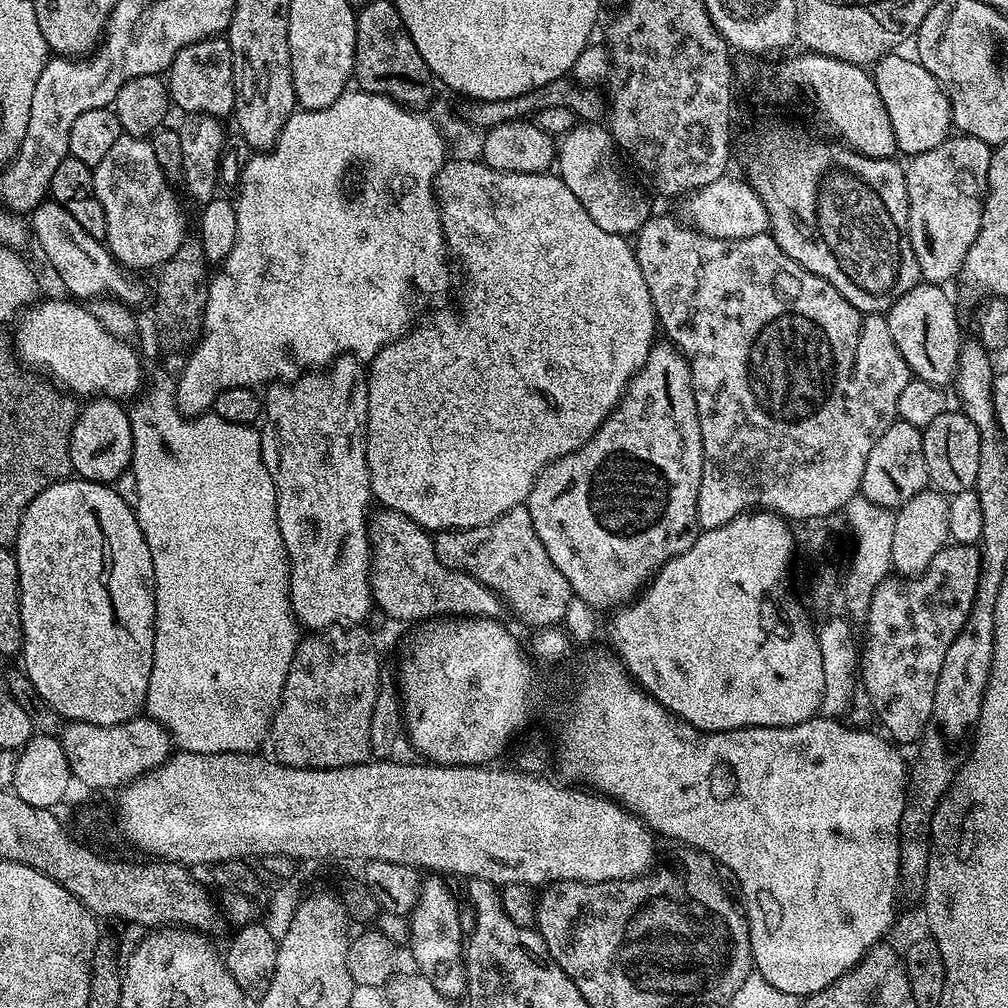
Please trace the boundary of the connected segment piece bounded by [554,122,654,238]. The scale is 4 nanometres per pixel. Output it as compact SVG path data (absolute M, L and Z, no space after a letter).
M577 123L559 141L558 155L554 161L560 181L582 202L586 214L615 236L631 237L640 231L653 215L654 208L648 205L648 196L628 177L621 153L618 151L612 133L603 123Z

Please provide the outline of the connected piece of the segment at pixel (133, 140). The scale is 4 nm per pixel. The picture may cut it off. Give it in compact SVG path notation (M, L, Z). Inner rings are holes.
M122 134L102 162L94 165L94 194L106 214L106 247L125 269L159 269L186 238L184 216L147 139Z

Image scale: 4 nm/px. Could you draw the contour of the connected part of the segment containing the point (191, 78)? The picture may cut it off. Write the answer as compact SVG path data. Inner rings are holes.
M209 38L199 40L177 52L174 62L166 73L168 95L171 103L181 108L184 114L199 114L217 118L231 117L236 106L236 91L234 90L234 70L232 69L232 51L227 39Z

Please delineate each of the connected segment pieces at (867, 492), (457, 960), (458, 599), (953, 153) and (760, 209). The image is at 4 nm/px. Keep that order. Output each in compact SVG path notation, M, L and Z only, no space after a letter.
M897 418L874 442L874 450L870 450L870 458L866 458L866 470L862 470L862 482L859 495L870 498L883 508L899 510L914 494L925 491L930 481L924 457L924 434L910 422Z
M428 874L423 877L416 905L407 921L407 923L409 922L408 932L412 935L412 960L416 963L413 964L415 971L426 977L430 986L434 986L434 990L438 990L438 994L449 998L460 998L468 991L468 973L462 951L462 936L460 940L460 908L456 905L455 894L448 889L448 884L444 880L447 879L440 874Z
M373 511L368 522L370 583L375 607L384 611L389 621L501 615L500 597L465 572L446 567L436 556L433 537L425 529L400 512L379 511Z
M952 134L934 150L926 150L907 161L904 177L908 187L908 237L918 258L920 275L929 284L947 285L947 280L963 269L966 254L974 246L974 238L978 238L992 153L990 145L978 138Z
M725 176L716 179L706 186L687 193L680 210L681 219L704 236L716 237L719 240L737 240L742 237L763 235L768 229L769 216L766 208L758 198L756 191L745 179Z

